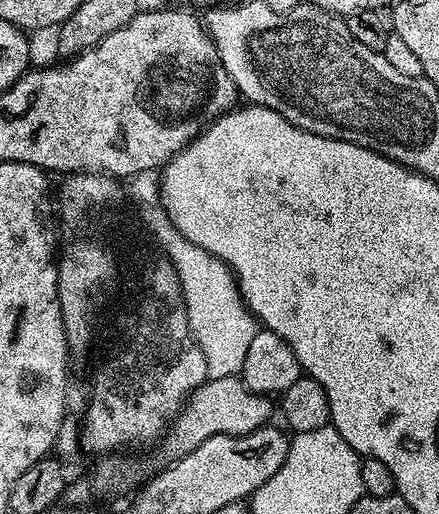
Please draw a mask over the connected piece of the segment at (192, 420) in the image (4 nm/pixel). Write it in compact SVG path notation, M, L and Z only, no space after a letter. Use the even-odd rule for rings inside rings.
M227 376L226 378L207 379L204 381L198 391L193 392L188 403L171 421L168 436L168 448L173 453L173 457L179 458L185 456L190 450L194 450L198 446L202 446L202 442L206 442L206 438L214 438L215 436L245 436L254 430L265 427L269 423L273 412L274 404L267 396L257 396L255 392L251 392L245 386L243 380L239 376Z

